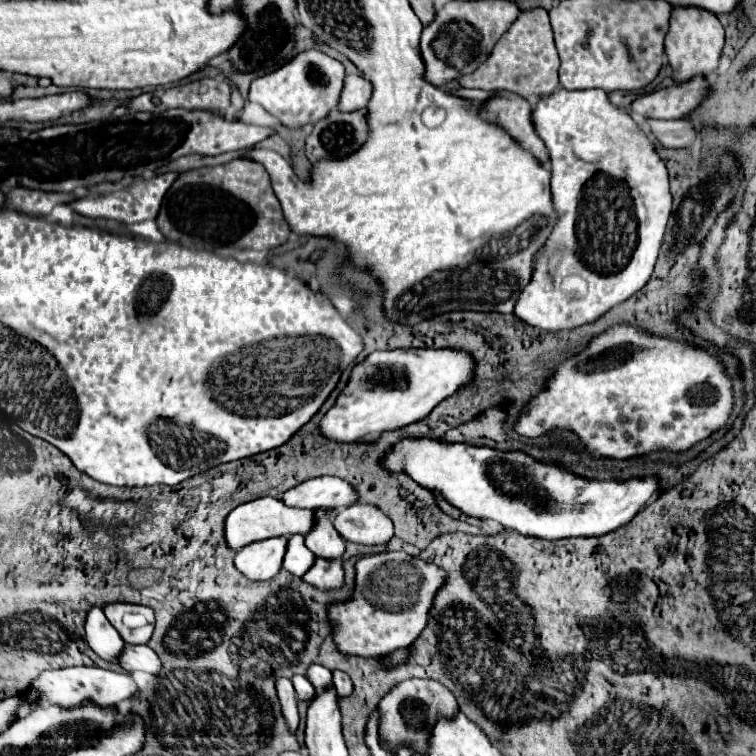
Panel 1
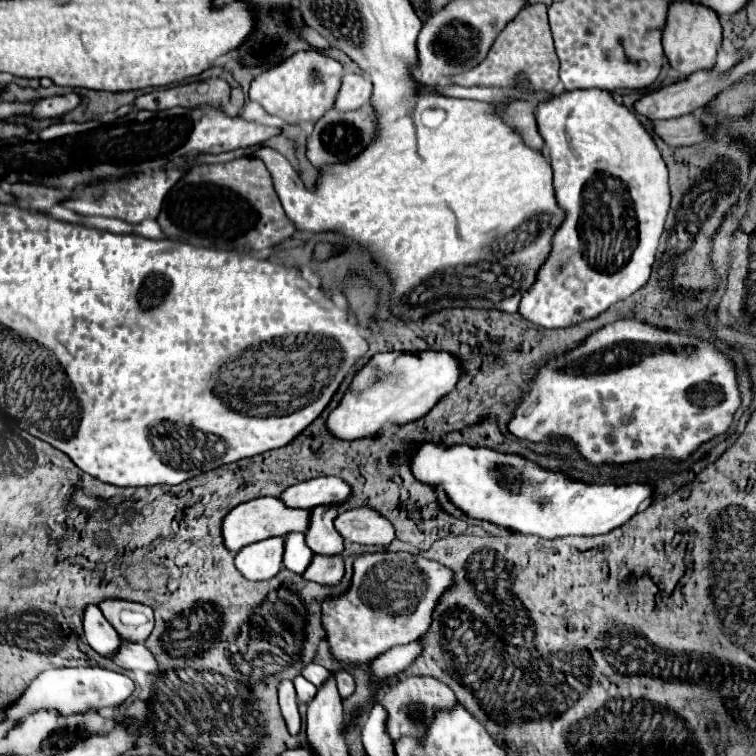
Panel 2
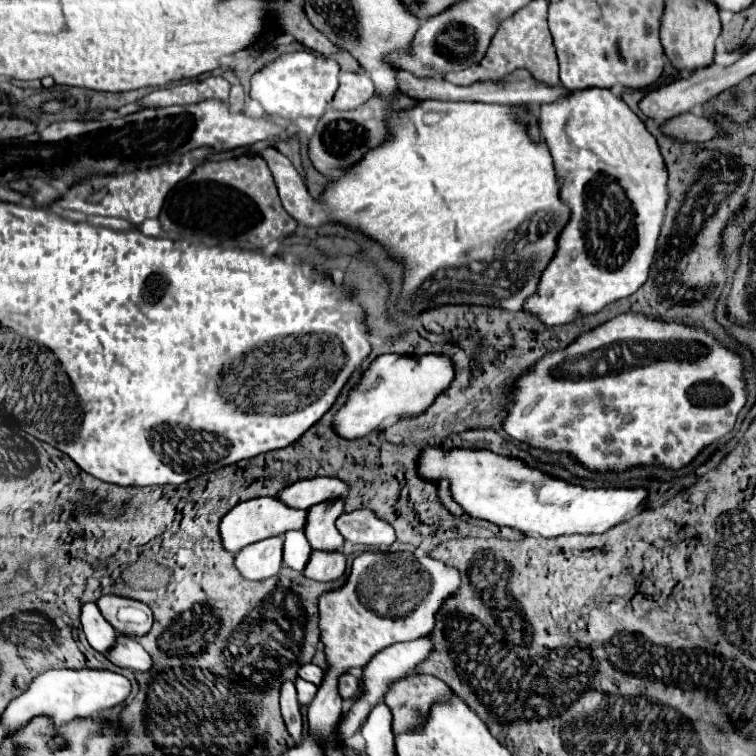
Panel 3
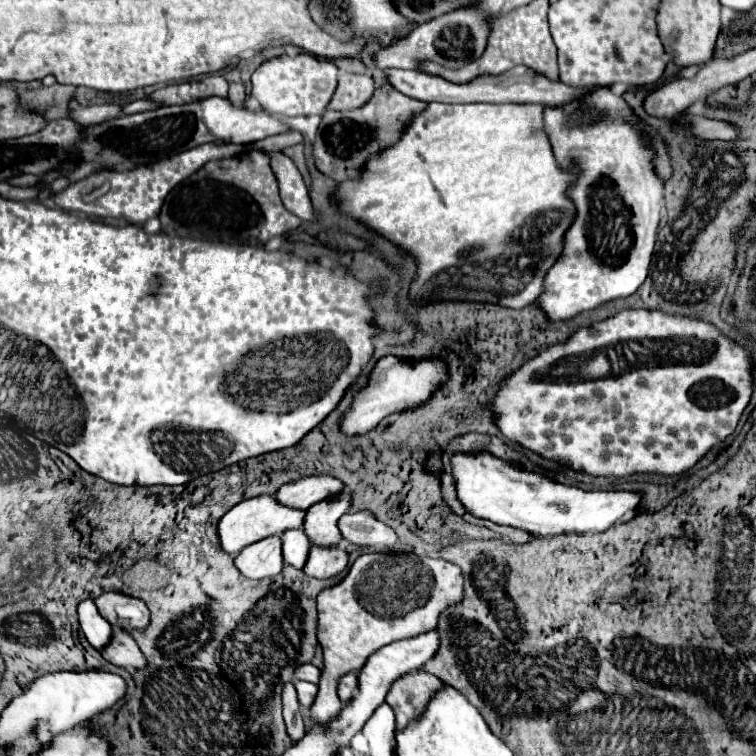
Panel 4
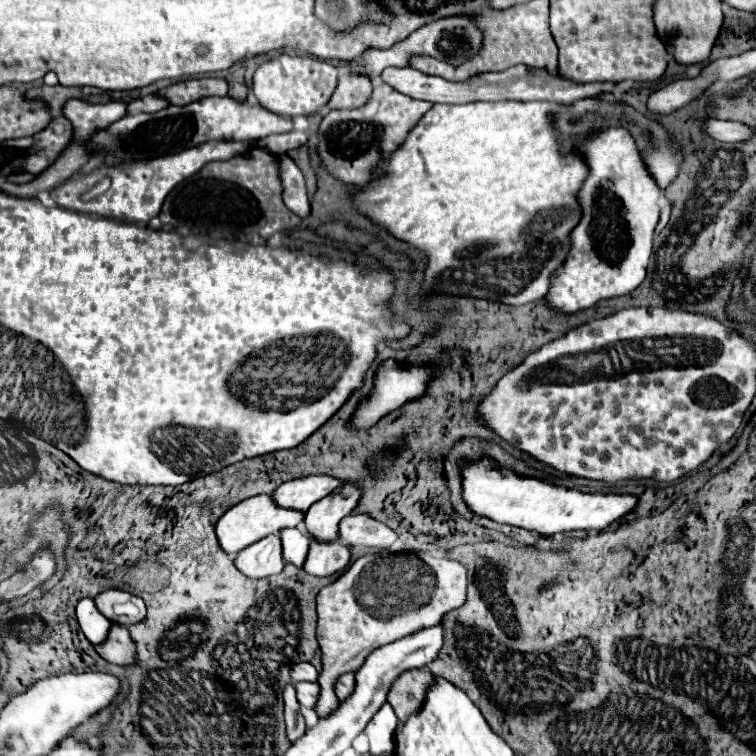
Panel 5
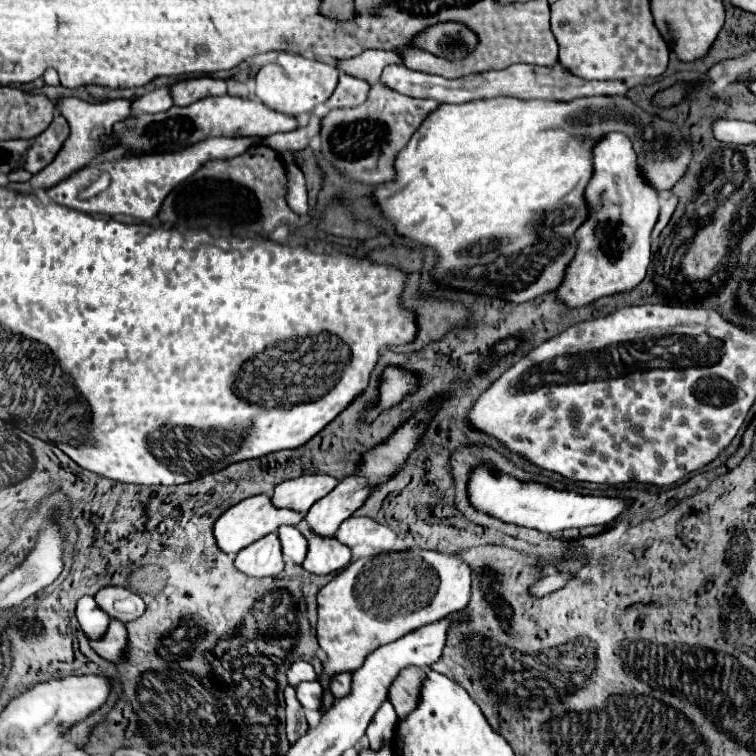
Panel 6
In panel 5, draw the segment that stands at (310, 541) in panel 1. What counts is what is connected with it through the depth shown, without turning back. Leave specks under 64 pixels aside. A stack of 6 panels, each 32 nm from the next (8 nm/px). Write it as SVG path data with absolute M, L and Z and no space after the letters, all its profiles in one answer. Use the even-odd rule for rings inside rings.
M342 482L336 492L306 512L306 530L316 540L338 540L338 524L358 506L362 490L352 482Z

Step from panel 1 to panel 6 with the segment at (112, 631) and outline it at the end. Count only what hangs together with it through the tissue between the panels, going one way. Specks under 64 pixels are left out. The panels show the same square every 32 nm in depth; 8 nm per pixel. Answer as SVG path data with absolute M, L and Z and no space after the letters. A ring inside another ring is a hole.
M82 596L78 600L76 616L88 638L100 638L104 634L104 628L108 628L110 620L110 616L96 604L94 596Z

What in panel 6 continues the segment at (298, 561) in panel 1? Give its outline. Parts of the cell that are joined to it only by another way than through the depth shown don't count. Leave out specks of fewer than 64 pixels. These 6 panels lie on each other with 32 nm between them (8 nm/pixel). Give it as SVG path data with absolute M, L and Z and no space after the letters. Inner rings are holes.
M280 526L278 528L278 538L282 544L282 554L286 560L294 560L296 564L304 562L308 542L304 540L302 532L296 526Z

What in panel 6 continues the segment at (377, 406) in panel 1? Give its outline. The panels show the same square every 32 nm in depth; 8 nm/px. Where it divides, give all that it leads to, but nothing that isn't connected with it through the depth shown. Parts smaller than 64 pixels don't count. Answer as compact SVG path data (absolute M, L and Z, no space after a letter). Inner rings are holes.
M388 368L384 372L384 380L380 386L380 408L390 408L392 404L396 404L396 400L400 400L400 396L404 396L404 392L412 390L412 380L408 380L408 376L404 376L404 372L396 372L396 368Z

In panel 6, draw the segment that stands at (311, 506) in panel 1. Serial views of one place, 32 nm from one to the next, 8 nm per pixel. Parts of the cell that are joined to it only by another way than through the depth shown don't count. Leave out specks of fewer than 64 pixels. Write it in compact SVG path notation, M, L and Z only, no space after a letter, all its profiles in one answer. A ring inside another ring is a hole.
M304 474L292 480L284 480L274 488L272 504L276 508L290 508L300 514L306 514L310 506L330 494L338 480L326 474Z

